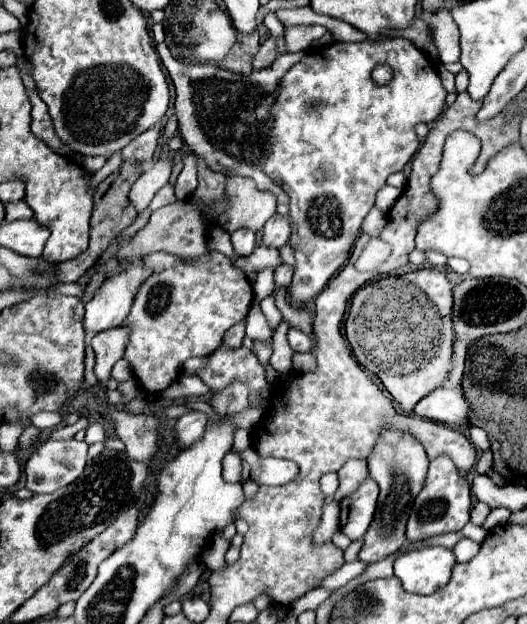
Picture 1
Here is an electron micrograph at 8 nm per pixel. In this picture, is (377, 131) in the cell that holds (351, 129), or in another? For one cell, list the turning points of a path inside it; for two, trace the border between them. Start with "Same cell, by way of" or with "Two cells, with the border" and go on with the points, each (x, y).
Same cell, by way of (364, 130)

